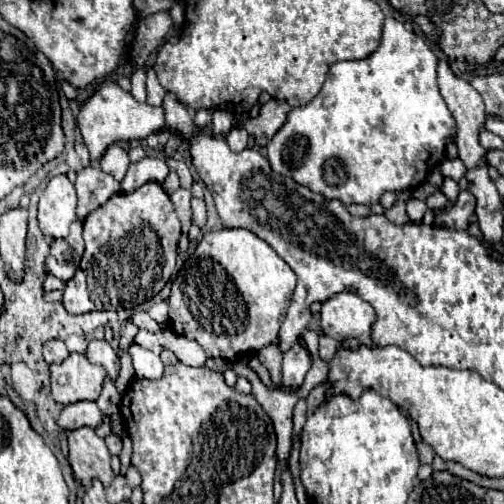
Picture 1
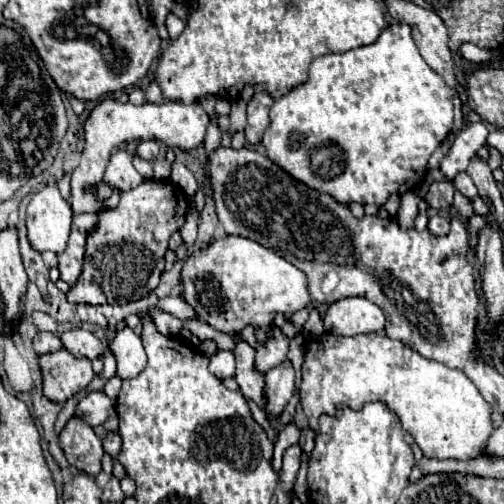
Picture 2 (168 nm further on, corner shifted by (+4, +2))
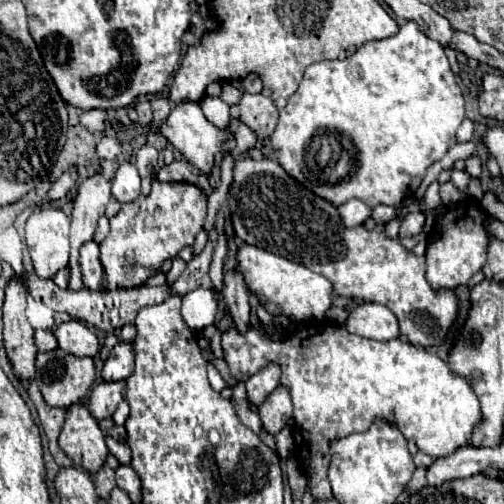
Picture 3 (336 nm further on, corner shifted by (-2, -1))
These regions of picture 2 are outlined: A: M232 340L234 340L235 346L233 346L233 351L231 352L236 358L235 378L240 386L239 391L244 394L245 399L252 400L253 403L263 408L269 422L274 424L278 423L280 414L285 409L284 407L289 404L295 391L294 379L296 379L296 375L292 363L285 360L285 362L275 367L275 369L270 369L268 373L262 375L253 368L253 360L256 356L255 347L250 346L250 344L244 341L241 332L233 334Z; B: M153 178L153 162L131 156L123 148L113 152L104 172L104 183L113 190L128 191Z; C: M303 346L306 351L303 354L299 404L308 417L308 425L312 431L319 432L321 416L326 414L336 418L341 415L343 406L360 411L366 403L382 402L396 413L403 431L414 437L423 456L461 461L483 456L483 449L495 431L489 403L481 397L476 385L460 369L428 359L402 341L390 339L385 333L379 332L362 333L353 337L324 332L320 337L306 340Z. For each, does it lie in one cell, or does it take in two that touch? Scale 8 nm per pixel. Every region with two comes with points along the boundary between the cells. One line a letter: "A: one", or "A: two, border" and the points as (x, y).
A: two, border (264, 375), (263, 391), (263, 407)
B: two, border (133, 156), (133, 166), (146, 178)
C: one

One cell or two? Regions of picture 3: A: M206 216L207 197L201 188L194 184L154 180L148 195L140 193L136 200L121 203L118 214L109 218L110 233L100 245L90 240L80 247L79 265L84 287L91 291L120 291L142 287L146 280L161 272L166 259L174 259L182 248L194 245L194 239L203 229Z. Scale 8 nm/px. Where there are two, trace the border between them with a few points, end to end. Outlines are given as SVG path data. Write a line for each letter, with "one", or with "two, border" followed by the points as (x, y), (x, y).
A: two, border (99, 245), (98, 256), (103, 270), (101, 290)

